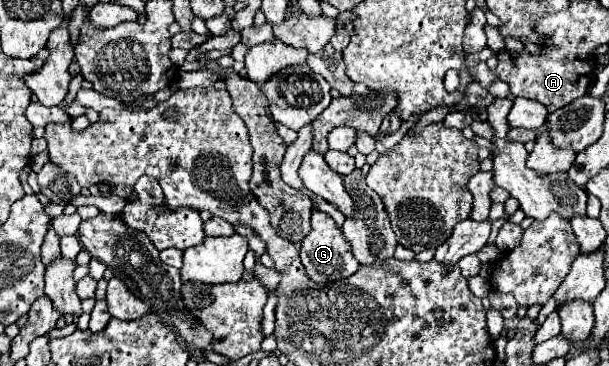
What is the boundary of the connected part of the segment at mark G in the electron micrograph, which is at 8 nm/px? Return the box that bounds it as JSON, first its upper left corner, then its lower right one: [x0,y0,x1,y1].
[301,210,359,282]

